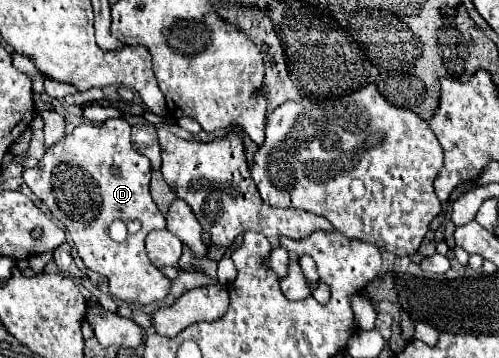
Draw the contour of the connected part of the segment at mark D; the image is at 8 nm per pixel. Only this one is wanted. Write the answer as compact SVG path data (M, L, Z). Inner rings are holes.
M124 118L76 126L72 134L46 150L36 168L24 168L24 182L68 230L84 266L108 278L110 294L130 306L148 306L162 302L172 286L170 278L148 260L144 248L146 234L164 230L166 220L148 190L150 160L132 148L130 128ZM116 218L138 220L142 228L124 242L114 242L108 236L108 226Z

